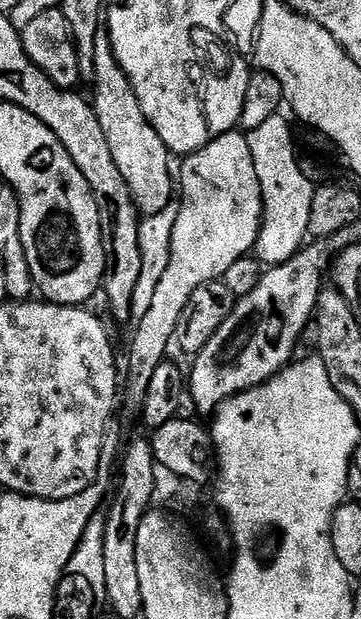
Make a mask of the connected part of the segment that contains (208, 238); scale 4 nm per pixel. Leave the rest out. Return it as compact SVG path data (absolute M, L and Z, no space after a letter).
M233 130L214 138L209 144L203 144L195 152L183 157L184 165L178 168L178 196L180 213L178 222L174 222L174 238L170 242L170 262L166 266L166 274L162 274L162 282L158 282L158 290L154 290L154 299L150 302L150 310L135 321L136 333L128 344L128 381L122 384L122 412L124 420L132 424L141 419L146 390L150 386L150 378L154 378L154 370L162 363L162 358L173 347L176 339L178 318L190 302L190 294L198 290L198 286L209 284L212 280L220 280L243 256L255 249L256 239L260 233L260 223L264 221L264 199L258 186L258 174L254 174L254 158L250 154L248 137L243 131Z

